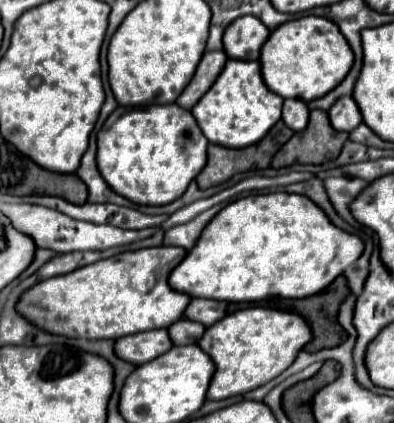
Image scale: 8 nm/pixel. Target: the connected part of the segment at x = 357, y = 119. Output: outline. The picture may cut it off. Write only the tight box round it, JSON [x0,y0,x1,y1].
[328,97,362,131]

